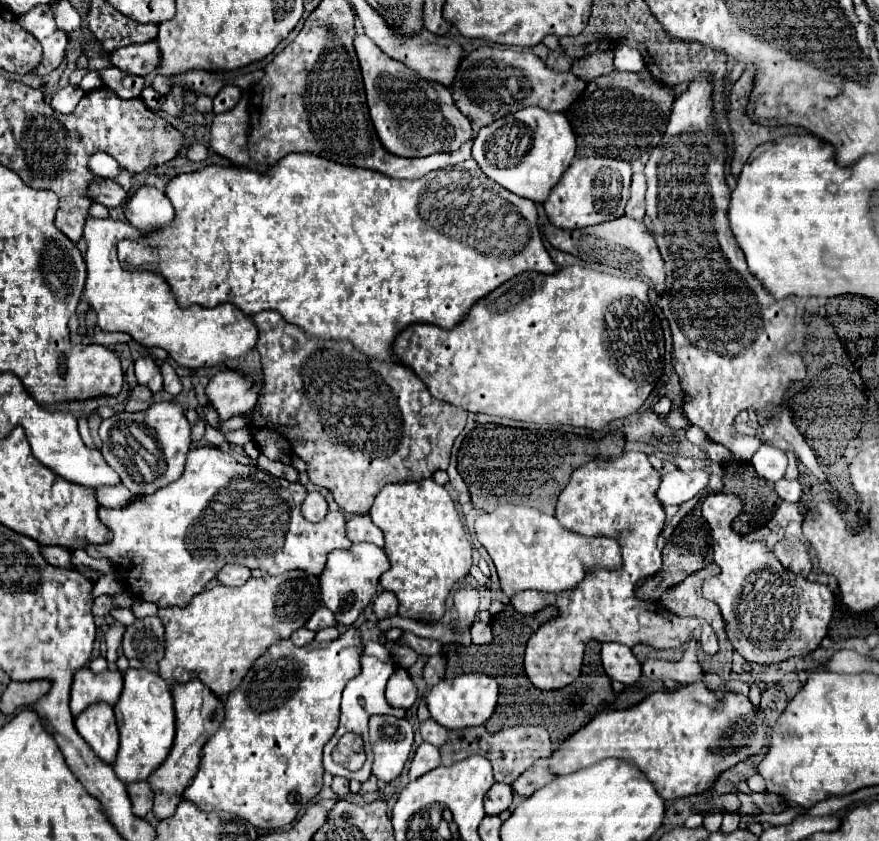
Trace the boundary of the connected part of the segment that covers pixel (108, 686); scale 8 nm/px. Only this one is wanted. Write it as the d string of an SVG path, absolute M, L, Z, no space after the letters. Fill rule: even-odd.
M87 666L77 672L71 688L71 714L79 716L83 710L87 710L93 704L105 702L109 706L115 706L123 690L123 676L119 672L103 672L93 674Z

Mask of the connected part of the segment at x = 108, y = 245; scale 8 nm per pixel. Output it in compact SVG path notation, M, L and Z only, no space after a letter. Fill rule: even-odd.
M87 218L83 238L87 242L85 264L87 282L81 300L97 312L97 326L103 332L127 332L143 346L163 348L183 368L223 366L227 360L245 356L257 340L257 328L249 316L231 304L203 308L179 308L169 286L153 272L129 272L119 266L117 244L121 240L139 240L141 230L119 220Z

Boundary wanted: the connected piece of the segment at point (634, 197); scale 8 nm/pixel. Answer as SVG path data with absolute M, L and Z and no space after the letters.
M633 174L633 182L631 182L631 198L627 202L625 208L625 216L633 218L633 220L643 220L645 218L645 176L643 174Z

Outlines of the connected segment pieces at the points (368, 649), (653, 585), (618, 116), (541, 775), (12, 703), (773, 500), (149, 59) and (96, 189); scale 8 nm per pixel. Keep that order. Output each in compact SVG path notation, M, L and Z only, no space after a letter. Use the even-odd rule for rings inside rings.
M369 640L367 644L365 644L365 648L363 648L363 652L368 655L374 655L379 658L381 661L389 661L392 660L391 654L389 650L383 644L379 644L378 642L373 642L373 640Z
M699 506L693 508L675 528L671 540L665 544L663 548L663 568L655 574L655 578L645 580L639 588L637 588L637 596L641 600L659 600L661 592L665 592L671 586L677 586L677 582L685 580L689 574L705 568L707 564L711 564L713 560L713 548L711 548L711 530L707 520L701 516Z
M611 72L589 82L565 112L577 136L577 156L609 156L635 160L655 148L665 132L675 92L657 80L641 80L635 72Z
M541 758L537 760L531 768L527 768L515 782L513 782L513 790L519 796L531 796L533 792L537 792L541 786L545 786L547 782L551 782L555 776L549 774L549 758Z
M31 680L31 682L9 682L1 696L1 710L13 714L19 708L35 704L41 696L51 690L49 680Z
M749 462L739 464L735 470L723 468L723 492L739 496L743 502L743 510L733 520L733 530L739 536L761 530L781 502L773 492L773 484L761 480Z
M155 42L121 46L111 56L113 66L117 66L127 74L137 74L137 76L147 76L149 72L153 72L157 60L159 60L159 48Z
M103 180L99 186L93 186L93 190L89 194L93 194L95 200L107 208L123 206L129 198L127 190L123 186L119 186L115 180Z

